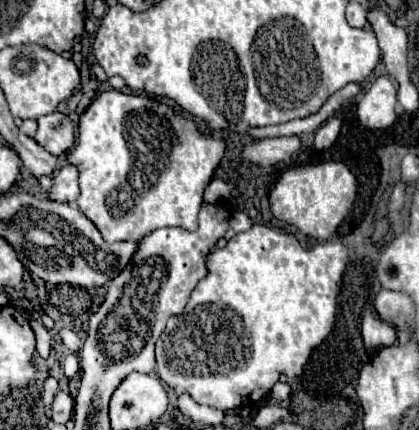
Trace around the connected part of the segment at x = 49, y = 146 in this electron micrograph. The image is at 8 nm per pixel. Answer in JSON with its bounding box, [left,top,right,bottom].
[33,112,75,156]

